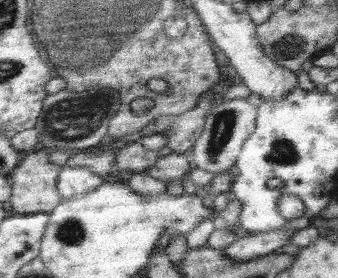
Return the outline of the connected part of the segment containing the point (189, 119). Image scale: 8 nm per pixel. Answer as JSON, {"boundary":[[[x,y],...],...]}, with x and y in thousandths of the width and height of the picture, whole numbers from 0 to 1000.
{"boundary":[[[627,327],[627,342],[598,342],[592,356],[586,356],[586,378],[574,385],[565,399],[553,399],[550,406],[538,406],[536,414],[482,414],[456,428],[447,442],[438,442],[423,464],[414,464],[417,486],[447,486],[456,478],[479,478],[491,496],[491,525],[503,529],[512,547],[541,554],[547,547],[559,547],[574,529],[574,514],[586,507],[586,496],[595,493],[601,464],[607,464],[612,399],[624,392],[624,378],[630,378],[630,345],[633,327]]]}

